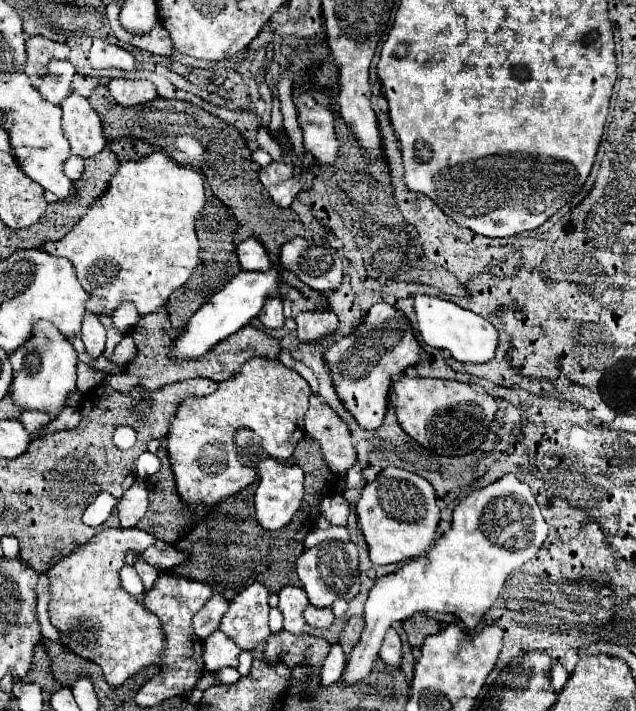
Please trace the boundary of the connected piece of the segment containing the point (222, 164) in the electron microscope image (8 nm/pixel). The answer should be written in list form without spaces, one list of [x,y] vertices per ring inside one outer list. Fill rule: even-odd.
[[[106,86],[96,88],[96,92],[90,96],[90,104],[102,118],[106,140],[116,138],[116,126],[124,126],[126,134],[142,138],[146,142],[154,142],[174,162],[198,168],[208,180],[212,194],[224,202],[228,210],[224,214],[230,218],[228,220],[230,230],[236,234],[236,240],[244,238],[260,240],[268,248],[272,264],[278,264],[278,252],[286,240],[304,236],[304,226],[298,214],[292,208],[276,206],[270,200],[266,188],[260,184],[258,180],[260,166],[252,160],[252,152],[246,146],[242,134],[236,128],[230,128],[220,118],[188,102],[166,100],[166,98],[156,98],[148,104],[138,104],[136,108],[124,108],[108,96]],[[232,160],[236,160],[236,180],[232,180]]]

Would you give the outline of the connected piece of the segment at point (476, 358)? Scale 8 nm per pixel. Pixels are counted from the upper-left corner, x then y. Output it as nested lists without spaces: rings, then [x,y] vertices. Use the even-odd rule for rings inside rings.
[[[422,294],[414,296],[414,312],[416,312],[416,320],[418,320],[418,332],[428,346],[450,350],[450,354],[458,362],[482,364],[482,362],[492,360],[492,356],[496,352],[496,344],[498,344],[498,332],[482,316],[478,316],[470,310],[464,310],[438,296],[422,296]]]

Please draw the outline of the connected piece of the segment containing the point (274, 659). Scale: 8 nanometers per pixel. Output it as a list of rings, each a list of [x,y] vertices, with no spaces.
[[[271,634],[264,648],[264,660],[268,664],[278,664],[280,662],[280,637],[279,634]]]

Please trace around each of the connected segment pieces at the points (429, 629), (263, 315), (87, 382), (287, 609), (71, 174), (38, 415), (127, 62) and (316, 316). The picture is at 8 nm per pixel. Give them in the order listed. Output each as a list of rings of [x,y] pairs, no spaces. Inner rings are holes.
[[[414,614],[412,618],[404,620],[402,626],[404,626],[404,632],[408,636],[410,646],[418,646],[418,648],[422,646],[426,636],[436,634],[440,630],[440,624],[434,618],[428,618],[424,614]]]
[[[280,298],[268,300],[268,304],[262,308],[262,312],[260,312],[258,318],[260,318],[260,322],[264,324],[264,328],[282,328],[282,326],[284,326],[282,300],[280,300]]]
[[[78,362],[78,380],[76,380],[76,388],[78,388],[80,392],[88,392],[90,388],[98,386],[104,378],[106,378],[104,372],[92,370],[92,368],[88,368],[84,362]]]
[[[284,586],[278,592],[278,598],[280,598],[278,610],[284,616],[284,630],[288,630],[292,634],[302,632],[302,626],[306,624],[302,612],[308,606],[306,592],[302,588],[296,588],[296,586]]]
[[[70,156],[64,164],[64,172],[72,182],[76,182],[84,172],[84,160],[80,156]]]
[[[26,410],[24,412],[24,424],[26,424],[26,430],[28,432],[34,432],[36,428],[40,428],[44,422],[48,424],[50,420],[54,420],[56,416],[48,416],[46,412],[42,410]]]
[[[100,38],[94,40],[90,54],[92,54],[90,58],[94,68],[122,68],[122,70],[136,68],[136,60],[128,50],[108,44],[106,40],[100,40]]]
[[[308,310],[300,312],[300,324],[298,326],[298,338],[308,342],[308,340],[318,340],[338,328],[338,318],[332,310]]]

